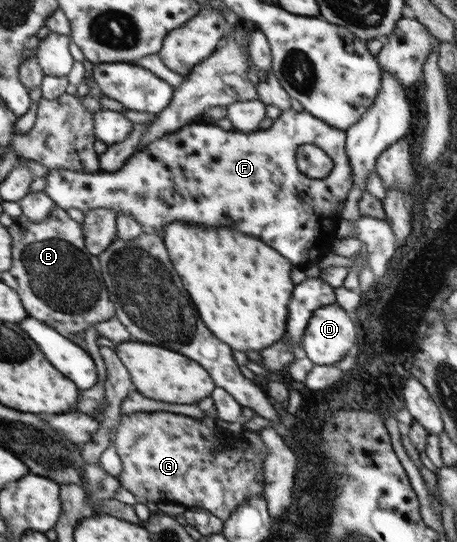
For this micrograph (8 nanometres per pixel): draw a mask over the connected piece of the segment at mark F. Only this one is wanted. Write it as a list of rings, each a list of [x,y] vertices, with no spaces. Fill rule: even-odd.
[[[289,108],[288,110],[282,110],[278,118],[275,118],[271,125],[267,129],[258,129],[249,133],[238,132],[234,130],[224,131],[211,121],[200,120],[192,122],[190,125],[183,126],[176,132],[165,134],[161,139],[155,140],[152,144],[149,144],[145,149],[136,152],[127,161],[126,164],[117,171],[101,171],[100,173],[85,173],[78,172],[72,169],[49,169],[48,174],[45,176],[46,186],[44,191],[52,200],[56,201],[57,206],[61,206],[68,210],[69,208],[78,208],[82,212],[88,212],[96,210],[97,208],[113,208],[117,210],[120,215],[126,214],[133,216],[144,229],[145,234],[158,234],[158,230],[162,228],[164,231],[172,222],[187,222],[188,224],[201,224],[201,226],[226,226],[226,228],[234,228],[238,232],[244,232],[244,234],[250,234],[258,240],[262,240],[264,244],[270,244],[270,248],[274,248],[276,252],[280,252],[282,256],[286,256],[286,260],[290,260],[292,264],[298,264],[300,262],[310,262],[310,260],[316,260],[320,256],[328,253],[334,240],[338,240],[336,232],[336,224],[340,223],[340,215],[336,216],[336,210],[338,210],[338,202],[344,201],[348,190],[350,190],[350,160],[347,154],[344,154],[344,132],[342,129],[336,130],[326,124],[323,120],[318,120],[318,117],[312,116],[309,112],[301,110],[300,112]],[[302,144],[311,144],[320,148],[326,153],[326,156],[330,157],[333,165],[329,174],[325,179],[310,179],[300,174],[298,167],[295,163],[295,152],[297,148]]]

